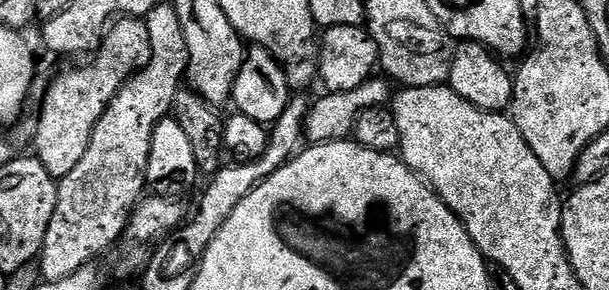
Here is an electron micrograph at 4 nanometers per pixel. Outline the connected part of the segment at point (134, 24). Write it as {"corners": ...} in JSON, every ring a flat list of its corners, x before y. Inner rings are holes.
{"corners":[[127,16,118,19,108,29,90,64,61,72,49,84,45,101,41,104,41,117,37,120,37,133,33,136,35,158,47,166,47,174,60,178,71,174,75,165,87,154,91,134,103,118,111,98,117,96,121,85,139,68,144,68,151,55,151,34,144,19]]}

